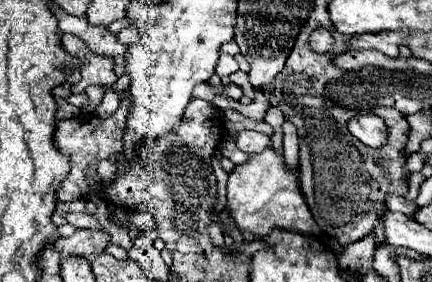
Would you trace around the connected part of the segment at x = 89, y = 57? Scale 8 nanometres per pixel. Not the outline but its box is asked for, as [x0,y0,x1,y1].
[61,35,117,93]

